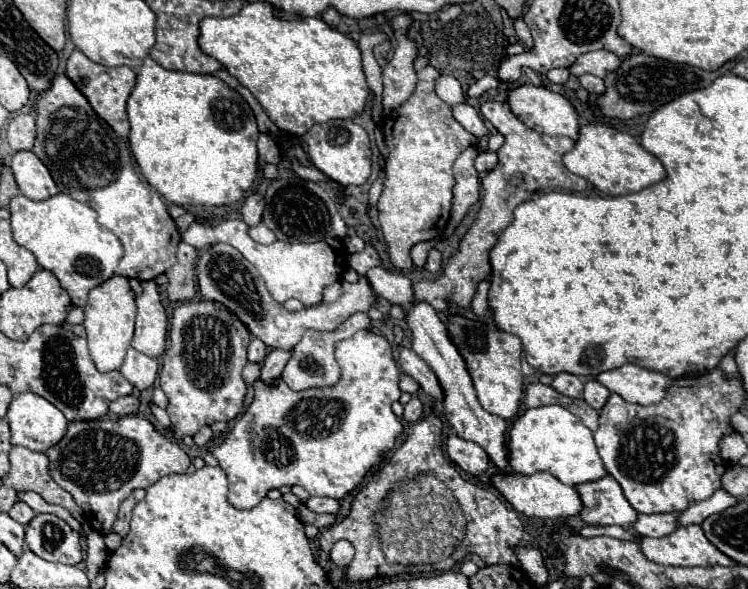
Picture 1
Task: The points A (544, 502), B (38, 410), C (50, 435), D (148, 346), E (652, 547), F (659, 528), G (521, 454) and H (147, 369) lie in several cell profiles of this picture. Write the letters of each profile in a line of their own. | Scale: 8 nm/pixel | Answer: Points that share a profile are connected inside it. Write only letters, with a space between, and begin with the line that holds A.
A
B C
D
E
F
G
H

